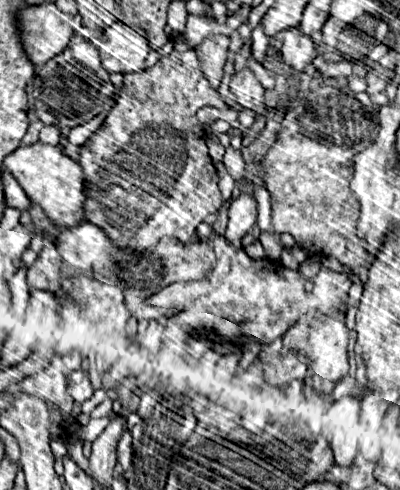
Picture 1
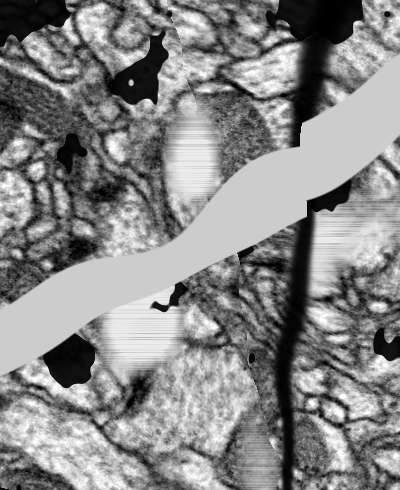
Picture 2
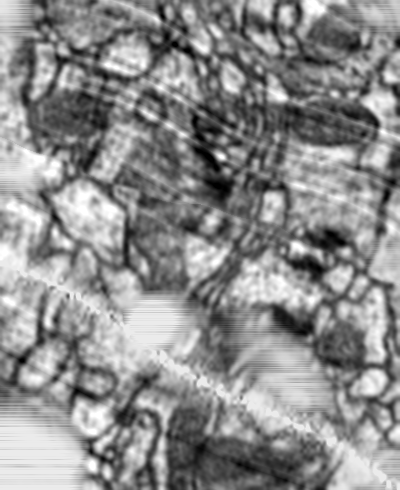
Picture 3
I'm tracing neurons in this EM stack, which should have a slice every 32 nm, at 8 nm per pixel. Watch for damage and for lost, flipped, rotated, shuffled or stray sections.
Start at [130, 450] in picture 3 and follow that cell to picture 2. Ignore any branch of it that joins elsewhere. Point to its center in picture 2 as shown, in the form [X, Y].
[38, 49]

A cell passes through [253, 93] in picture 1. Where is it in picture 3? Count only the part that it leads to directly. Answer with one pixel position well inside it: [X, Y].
[233, 76]

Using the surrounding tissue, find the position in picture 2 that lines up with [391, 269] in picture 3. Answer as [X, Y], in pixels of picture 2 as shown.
[83, 446]

